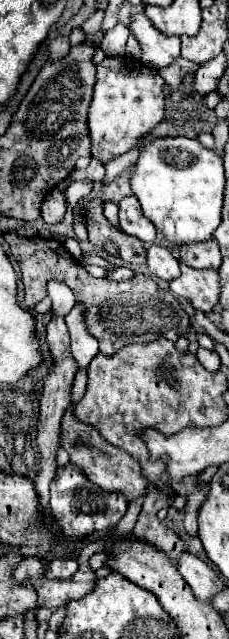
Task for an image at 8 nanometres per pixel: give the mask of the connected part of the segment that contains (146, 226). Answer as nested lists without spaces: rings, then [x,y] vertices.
[[[127,196],[121,200],[119,204],[119,222],[125,234],[131,234],[135,238],[139,238],[141,242],[153,242],[157,228],[151,220],[147,220],[147,216],[143,214],[139,200],[135,196]]]

